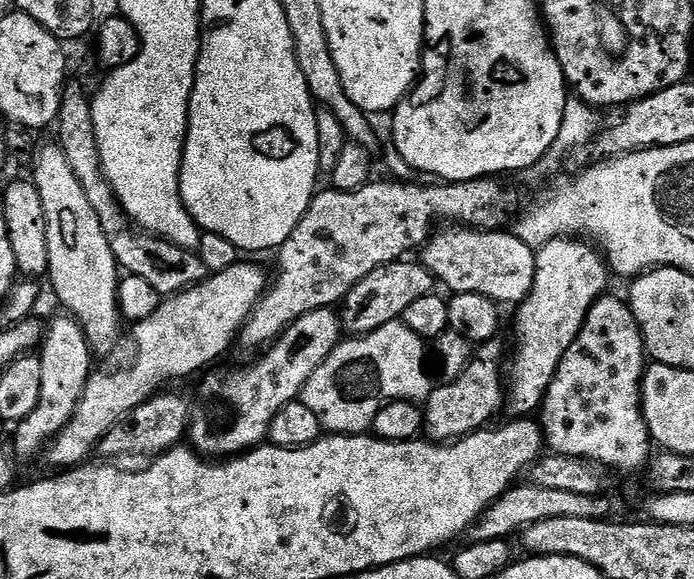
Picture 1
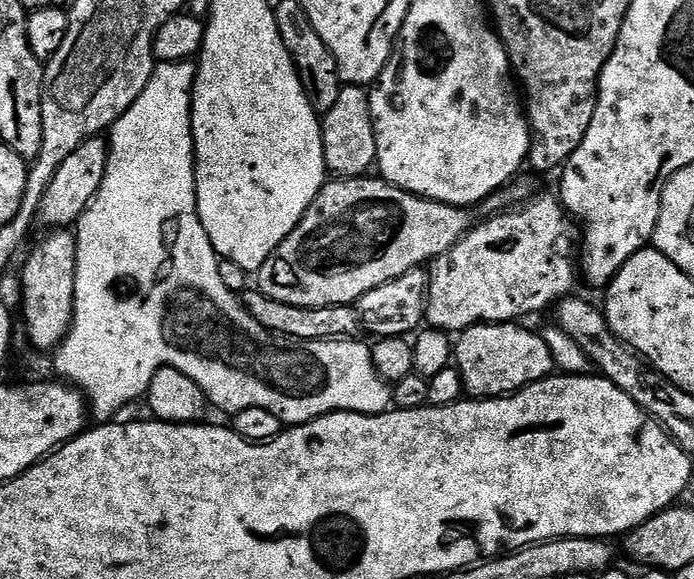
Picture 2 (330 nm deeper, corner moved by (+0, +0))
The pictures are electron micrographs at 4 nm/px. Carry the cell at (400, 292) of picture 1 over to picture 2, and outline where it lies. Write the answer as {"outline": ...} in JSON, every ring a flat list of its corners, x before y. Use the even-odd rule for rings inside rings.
{"outline":[[555,195,540,196,536,200,536,204,528,204,528,205,527,204,528,203,525,203,523,206,520,206,520,207,525,206,525,208,520,208,517,210,517,212,511,212,511,210,505,210,499,214,489,215,487,218,484,218,488,220,482,221,481,224,479,221,479,223,477,223,474,227,471,228,470,231,468,231,468,235,463,236,459,240,459,242,457,242,455,246,453,246,453,248,450,249,449,252,447,252,446,254,442,254,440,257,438,257,437,260,431,261,430,271,428,272,428,301,426,302,426,306,424,307,425,321,427,321,427,323,431,325,431,327,439,328,441,332,446,332,449,334,459,334,459,333,465,332,468,328,473,328,475,324,511,324,513,322,519,321,521,319,519,316,528,316,531,314,531,312,544,312,547,310,548,307,551,306,551,304,552,304,552,307,559,305,561,300,571,297,573,295,572,287,574,287,576,284,576,276,578,280,578,228,577,228,577,225,573,223,568,213,564,211,564,205,560,203,559,199,557,199]]}

